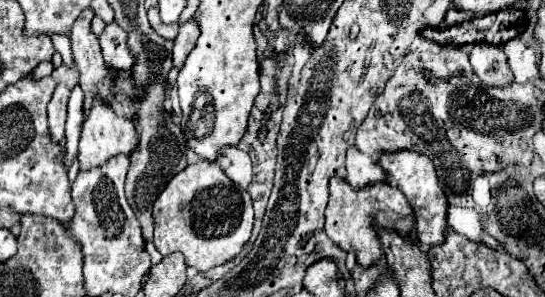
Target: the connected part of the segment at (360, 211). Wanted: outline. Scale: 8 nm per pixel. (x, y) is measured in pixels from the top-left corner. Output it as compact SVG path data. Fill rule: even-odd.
M334 176L334 178L330 178L328 190L330 190L330 200L326 206L324 230L328 232L328 238L334 244L338 244L344 252L356 254L356 260L362 266L370 266L382 254L380 240L372 230L374 218L378 220L380 226L386 226L386 228L390 226L408 238L408 232L412 230L412 224L414 224L414 214L412 214L412 208L408 204L406 196L398 188L390 186L388 182L376 182L372 186L354 190L346 180Z

